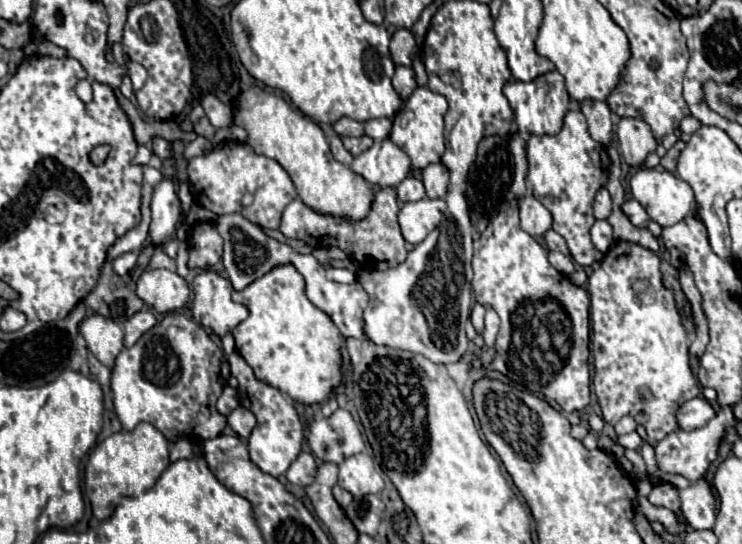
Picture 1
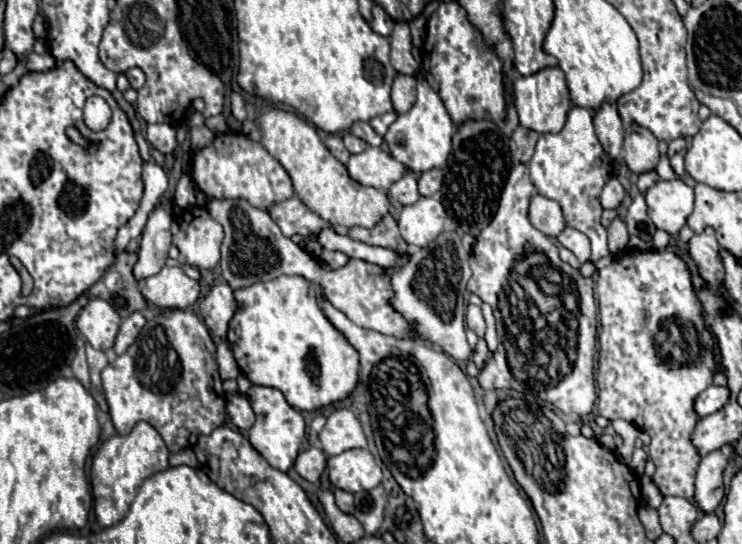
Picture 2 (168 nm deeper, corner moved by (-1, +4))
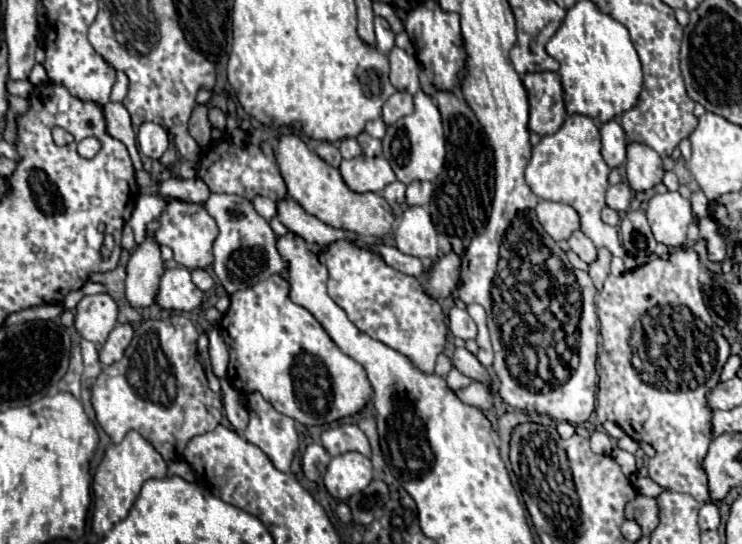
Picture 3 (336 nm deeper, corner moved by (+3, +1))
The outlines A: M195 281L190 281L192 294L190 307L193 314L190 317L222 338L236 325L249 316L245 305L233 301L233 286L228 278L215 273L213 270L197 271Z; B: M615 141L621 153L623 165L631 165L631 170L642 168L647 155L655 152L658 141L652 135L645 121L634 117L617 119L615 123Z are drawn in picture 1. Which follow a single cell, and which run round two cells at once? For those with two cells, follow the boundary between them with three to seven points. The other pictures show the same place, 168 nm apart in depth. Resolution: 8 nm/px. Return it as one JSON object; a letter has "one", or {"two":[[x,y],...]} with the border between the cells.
{"A":"one","B":"one"}

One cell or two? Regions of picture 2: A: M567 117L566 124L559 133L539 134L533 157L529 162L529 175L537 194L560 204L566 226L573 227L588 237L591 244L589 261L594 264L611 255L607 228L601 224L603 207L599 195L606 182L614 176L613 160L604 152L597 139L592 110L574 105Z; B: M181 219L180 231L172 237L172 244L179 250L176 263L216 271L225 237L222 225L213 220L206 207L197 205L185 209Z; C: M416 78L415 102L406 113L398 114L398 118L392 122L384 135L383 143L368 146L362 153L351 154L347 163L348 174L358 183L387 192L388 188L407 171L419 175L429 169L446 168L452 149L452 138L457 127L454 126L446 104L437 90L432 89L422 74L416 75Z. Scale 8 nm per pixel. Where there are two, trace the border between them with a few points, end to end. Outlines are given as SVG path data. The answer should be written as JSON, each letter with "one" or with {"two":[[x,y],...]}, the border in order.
{"A":"one","B":"one","C":{"two":[[383,141],[386,143],[389,152],[408,170]]}}

